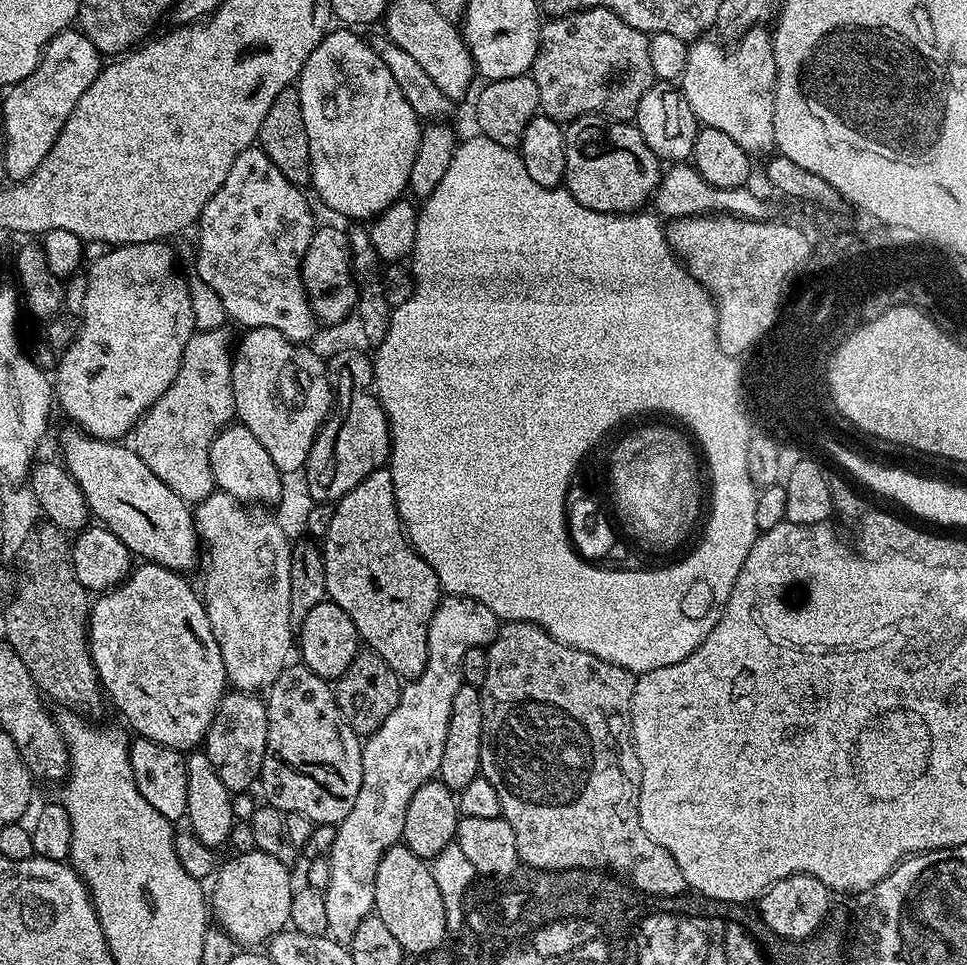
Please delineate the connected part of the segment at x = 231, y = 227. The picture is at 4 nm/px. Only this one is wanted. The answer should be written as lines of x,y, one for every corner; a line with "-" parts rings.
260,147
242,150
242,154
234,158
234,166
230,166
226,182
218,186
214,198
206,202
200,215
200,245
196,248
195,275
206,282
206,286
210,286
218,298
222,298
222,306
229,321
237,320
244,324
245,329
273,328
287,340
308,342
318,329
318,321
312,315
312,307
304,293
300,267
310,246
314,223
312,208
300,192
303,192
301,185
291,184
286,174
282,174
282,170
278,170
278,166
266,158

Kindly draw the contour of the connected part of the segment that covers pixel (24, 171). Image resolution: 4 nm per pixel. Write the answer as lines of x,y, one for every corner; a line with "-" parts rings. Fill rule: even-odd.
75,27
65,28
50,42
43,45
39,53
40,65
18,84
13,84
7,89
4,96
4,139
2,145
5,148
6,176
9,181
19,182
30,178
34,170
38,170
38,162
50,154
50,146
62,134
62,126
66,126
66,118
70,118
70,110
78,106
78,98
86,94
90,82
100,72
102,67
102,53
96,49
94,42
86,38
84,33

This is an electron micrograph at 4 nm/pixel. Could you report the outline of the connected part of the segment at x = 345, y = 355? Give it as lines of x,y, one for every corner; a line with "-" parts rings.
344,348
332,357
327,357
326,367
335,384
334,400
338,412
340,408
340,417
336,424
327,425
326,432
332,436
317,436
312,453
308,455
306,473
309,494
316,502
340,500
371,472
385,467
388,457
392,455
392,435
379,396
375,391
356,388
356,380
372,380
371,359
367,355
364,357
356,348

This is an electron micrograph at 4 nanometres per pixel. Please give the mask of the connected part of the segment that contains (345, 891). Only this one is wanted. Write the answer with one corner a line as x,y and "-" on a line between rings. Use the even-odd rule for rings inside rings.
445,595
439,606
434,610
434,618
430,618
428,631
428,657
421,676
409,680
400,689
398,706
378,726
378,730
369,732
363,741
362,754
362,786
358,790
358,798
354,802
354,810
346,814
346,818
336,829
334,846
327,857
330,862
330,886
324,894
326,902
326,922
332,939
341,942
351,941
354,930
367,916
373,915
374,878
378,870
378,862
382,862
382,854
394,844
401,843
406,826
406,809
410,806
410,798
423,784
428,783
439,773
442,762
442,746
446,746
446,734
450,730
450,710
454,706
454,694
458,694
462,683
462,658
466,650
484,648
496,639
502,621
490,610
490,606
482,606
469,596

